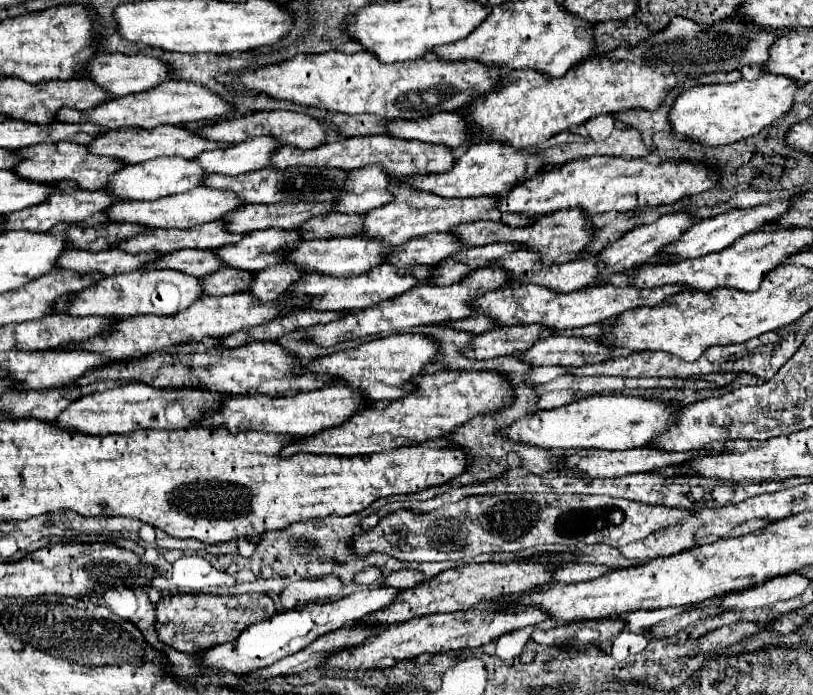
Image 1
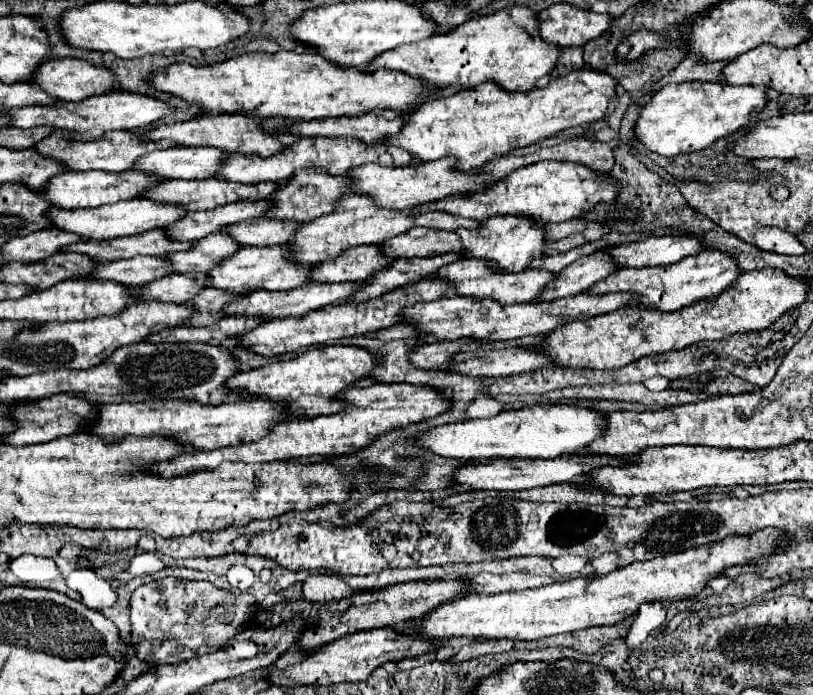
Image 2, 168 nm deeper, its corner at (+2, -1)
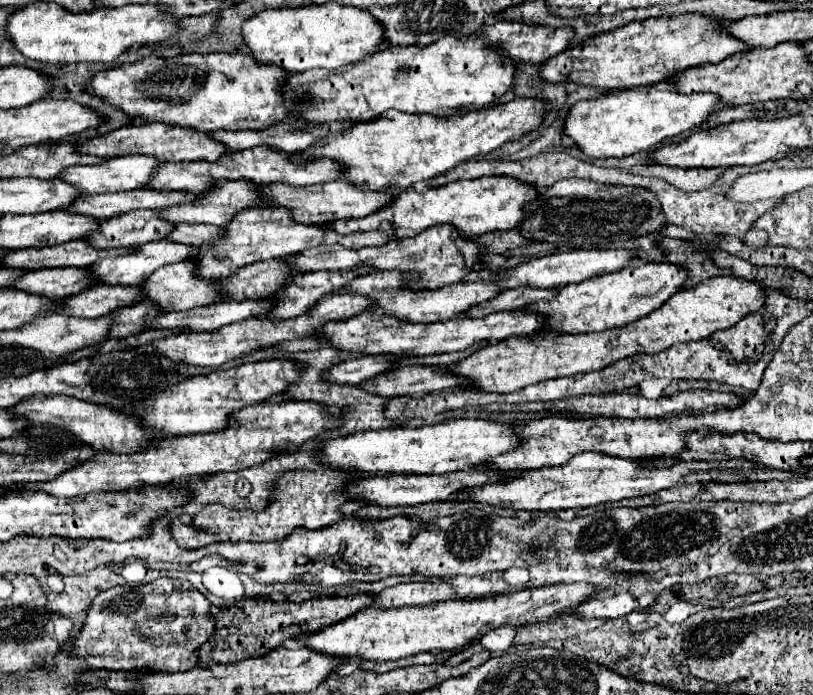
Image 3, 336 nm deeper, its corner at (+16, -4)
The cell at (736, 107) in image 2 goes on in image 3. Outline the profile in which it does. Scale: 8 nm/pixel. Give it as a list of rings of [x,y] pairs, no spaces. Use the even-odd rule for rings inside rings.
[[[656,85],[624,89],[618,95],[608,93],[594,101],[578,101],[566,117],[564,135],[590,157],[628,157],[654,149],[662,141],[702,125],[718,105],[720,95],[716,93],[684,95],[678,91],[660,91]]]

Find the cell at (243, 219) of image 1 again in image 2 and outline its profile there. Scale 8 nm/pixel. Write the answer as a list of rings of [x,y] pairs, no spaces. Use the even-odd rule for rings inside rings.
[[[240,200],[234,204],[218,206],[214,210],[196,210],[188,212],[182,222],[174,222],[174,226],[164,228],[170,238],[178,238],[180,242],[192,242],[200,240],[212,232],[220,232],[224,226],[240,222],[240,220],[252,220],[260,218],[268,208],[268,202],[258,200]]]

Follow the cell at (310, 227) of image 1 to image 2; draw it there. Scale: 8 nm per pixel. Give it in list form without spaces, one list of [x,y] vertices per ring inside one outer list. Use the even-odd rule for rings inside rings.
[[[254,218],[254,222],[238,222],[238,226],[230,226],[230,230],[222,230],[224,234],[230,234],[236,238],[240,246],[276,246],[286,244],[298,224],[290,220],[266,220],[266,218]]]

